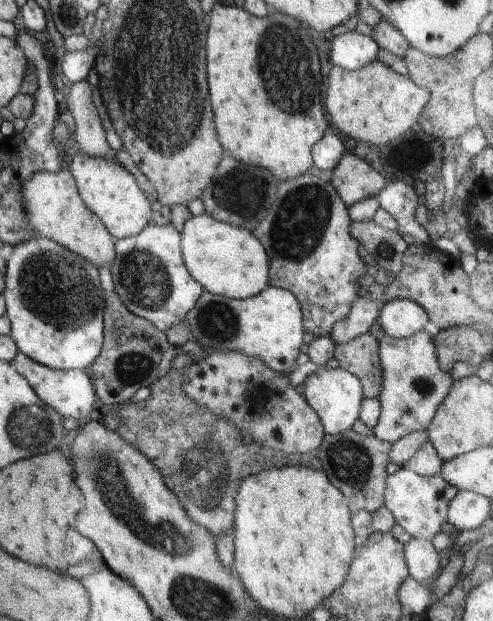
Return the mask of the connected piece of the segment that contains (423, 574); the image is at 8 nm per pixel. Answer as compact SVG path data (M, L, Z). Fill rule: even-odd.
M410 539L405 544L405 561L409 576L416 582L432 583L439 574L439 552L429 540Z

